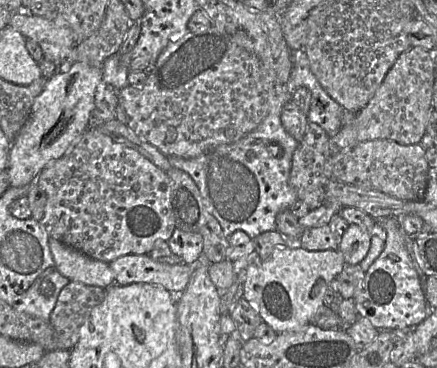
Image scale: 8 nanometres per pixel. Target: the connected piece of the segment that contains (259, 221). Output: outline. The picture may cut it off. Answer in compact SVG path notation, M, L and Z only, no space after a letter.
M305 51L293 53L290 78L285 85L275 83L273 104L255 130L236 142L216 146L194 158L167 156L172 167L183 170L195 181L205 207L219 222L227 238L237 230L244 231L252 239L263 232L277 230L277 214L298 200L288 180L292 156L299 142L286 132L281 123L283 106L292 100L297 88L305 87L311 93L308 122L318 124L330 138L342 127L345 109L321 87L310 70Z

